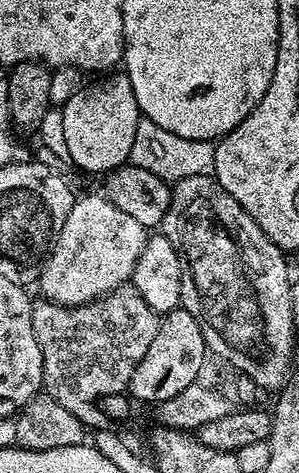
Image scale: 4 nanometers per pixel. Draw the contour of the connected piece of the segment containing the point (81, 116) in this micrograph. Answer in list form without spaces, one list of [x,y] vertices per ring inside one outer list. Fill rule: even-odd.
[[[128,74],[113,76],[105,79],[103,87],[83,87],[61,107],[70,162],[89,173],[105,175],[129,161],[136,128],[141,120],[138,99]]]

